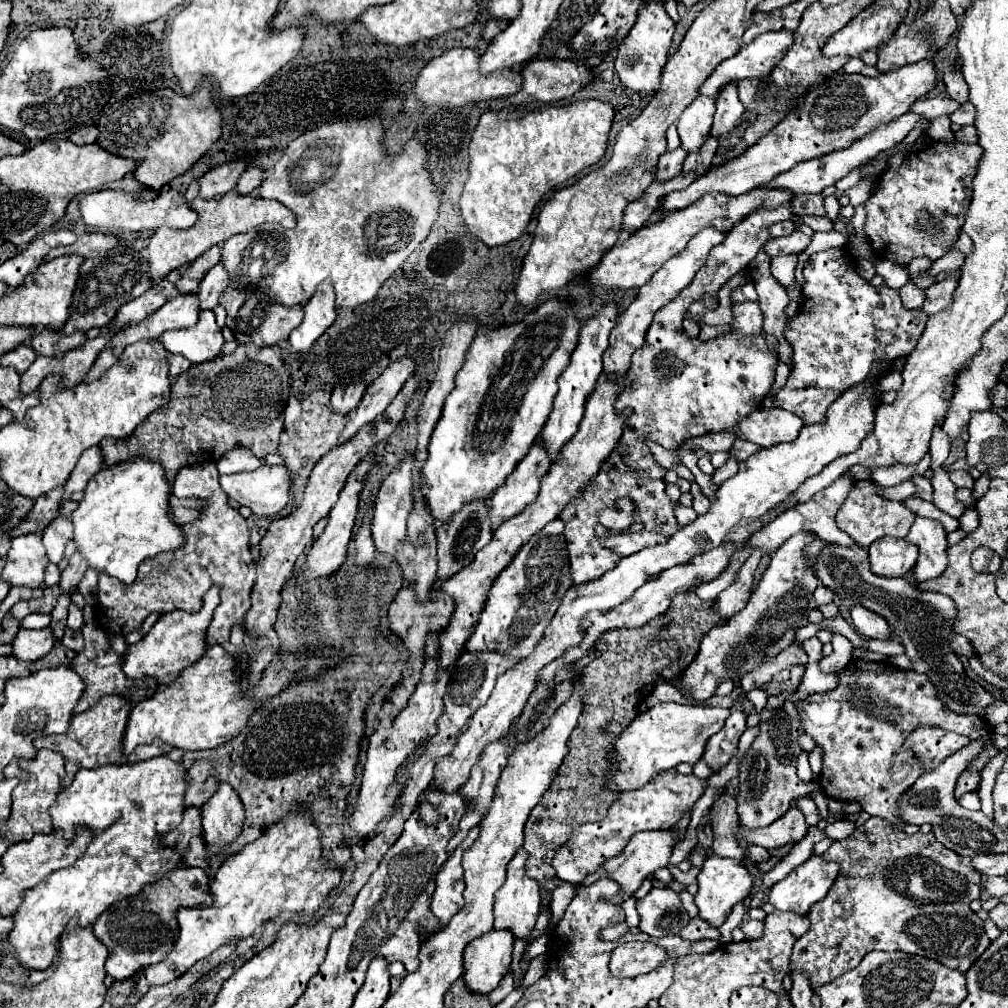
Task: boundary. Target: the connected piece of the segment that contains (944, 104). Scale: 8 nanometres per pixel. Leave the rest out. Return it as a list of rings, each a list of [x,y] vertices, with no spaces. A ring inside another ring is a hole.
[[[919,99],[911,105],[911,113],[917,113],[925,119],[935,119],[939,115],[945,115],[945,113],[953,113],[955,109],[959,109],[959,103],[951,101],[951,99]]]

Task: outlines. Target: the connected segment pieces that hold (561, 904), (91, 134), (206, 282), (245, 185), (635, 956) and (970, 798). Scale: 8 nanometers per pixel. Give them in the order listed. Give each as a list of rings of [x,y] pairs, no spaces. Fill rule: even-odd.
[[[561,883],[559,889],[553,891],[553,897],[551,897],[551,913],[553,913],[553,921],[551,921],[549,929],[553,929],[553,927],[559,923],[559,919],[563,917],[563,911],[567,909],[569,901],[571,901],[573,895],[575,895],[575,887],[577,887],[577,885]]]
[[[87,125],[87,127],[79,127],[75,133],[71,133],[69,141],[75,145],[85,145],[85,143],[95,143],[97,139],[97,127]]]
[[[215,265],[201,281],[201,287],[197,291],[199,297],[199,307],[201,309],[215,309],[219,305],[219,297],[225,291],[229,281],[227,271],[221,265]]]
[[[247,167],[241,175],[241,179],[237,181],[237,187],[235,187],[235,193],[239,195],[249,195],[251,191],[255,191],[263,181],[263,169],[259,167]]]
[[[627,942],[613,951],[609,969],[618,978],[636,977],[657,969],[667,959],[667,951],[655,943]]]
[[[969,791],[969,793],[965,793],[963,797],[957,799],[957,803],[959,803],[961,807],[967,807],[967,809],[979,809],[979,807],[981,807],[979,797],[977,797],[977,791]]]

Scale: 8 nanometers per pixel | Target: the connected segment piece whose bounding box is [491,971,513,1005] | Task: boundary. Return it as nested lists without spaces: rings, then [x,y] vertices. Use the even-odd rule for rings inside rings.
[[[509,971],[509,973],[501,979],[499,987],[497,987],[495,991],[491,991],[491,1003],[495,1005],[495,1003],[503,1001],[511,991],[513,991],[513,971]]]

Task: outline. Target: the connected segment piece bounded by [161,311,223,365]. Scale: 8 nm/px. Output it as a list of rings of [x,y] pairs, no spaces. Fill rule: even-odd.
[[[201,311],[195,327],[179,329],[179,331],[165,331],[161,337],[161,343],[165,351],[183,355],[193,365],[197,365],[197,363],[211,361],[219,355],[223,347],[223,335],[215,323],[215,313]]]

